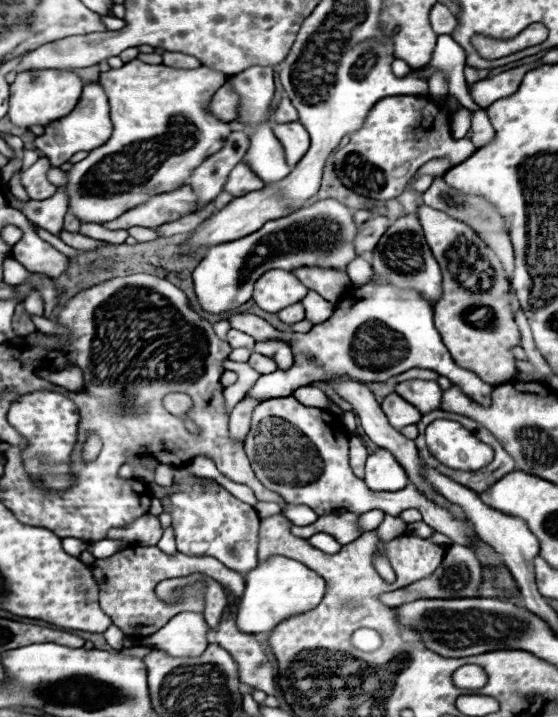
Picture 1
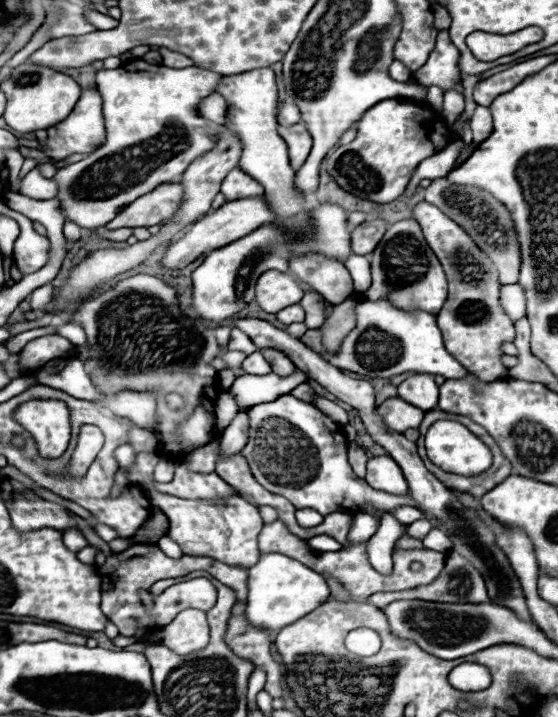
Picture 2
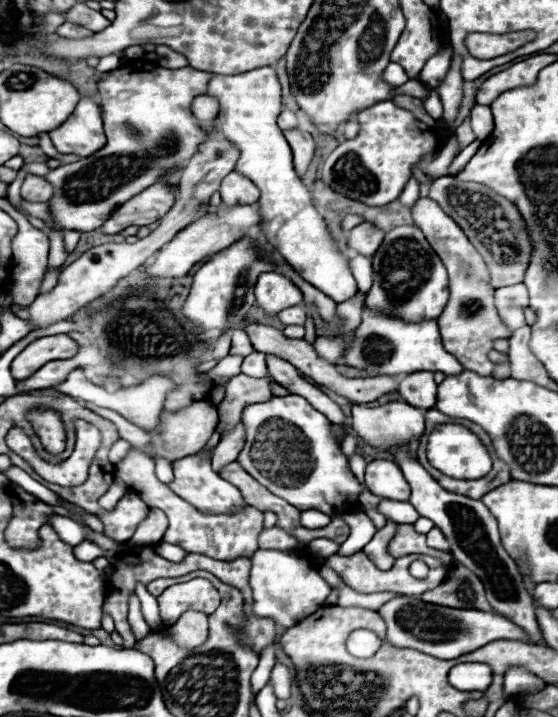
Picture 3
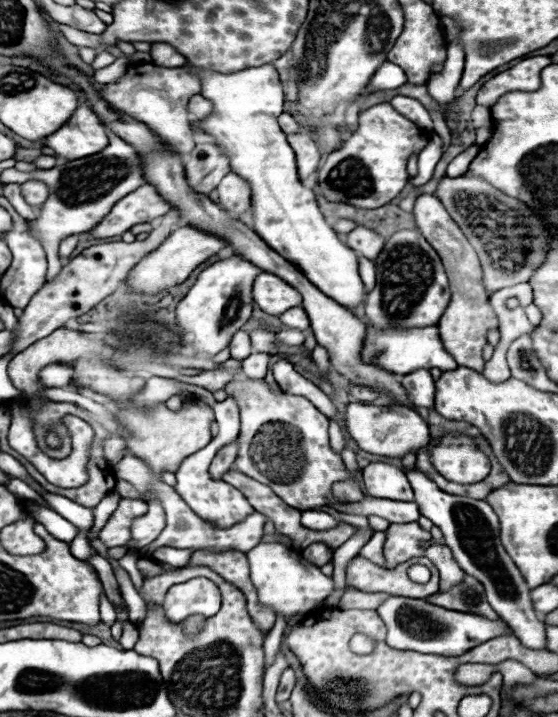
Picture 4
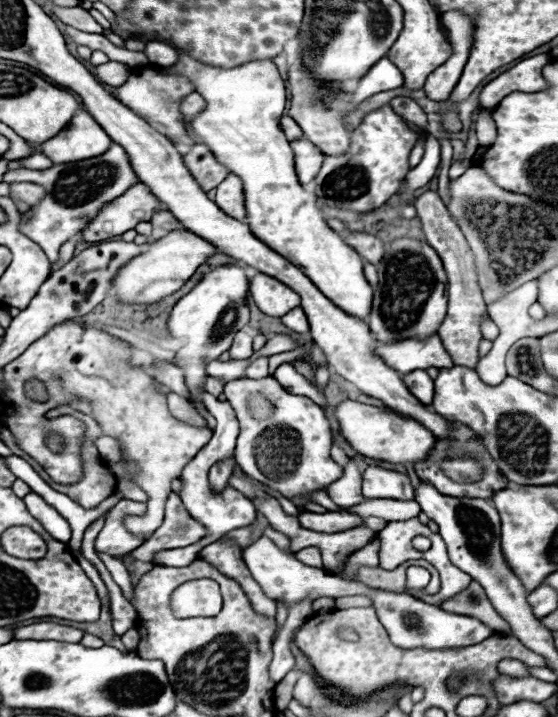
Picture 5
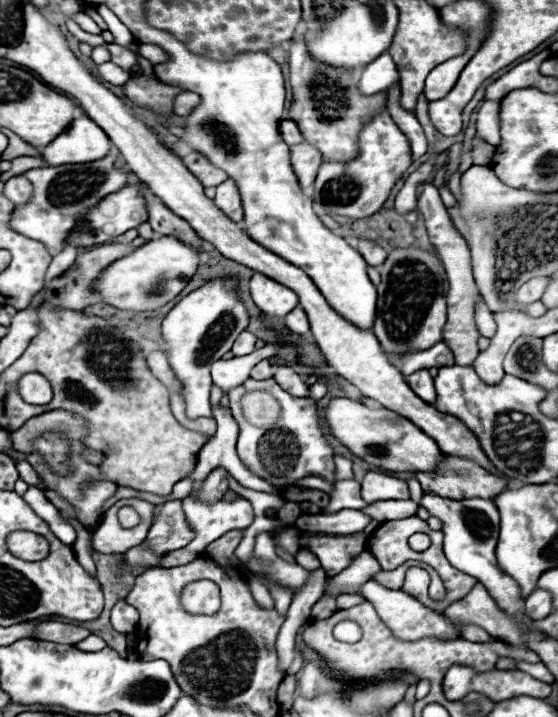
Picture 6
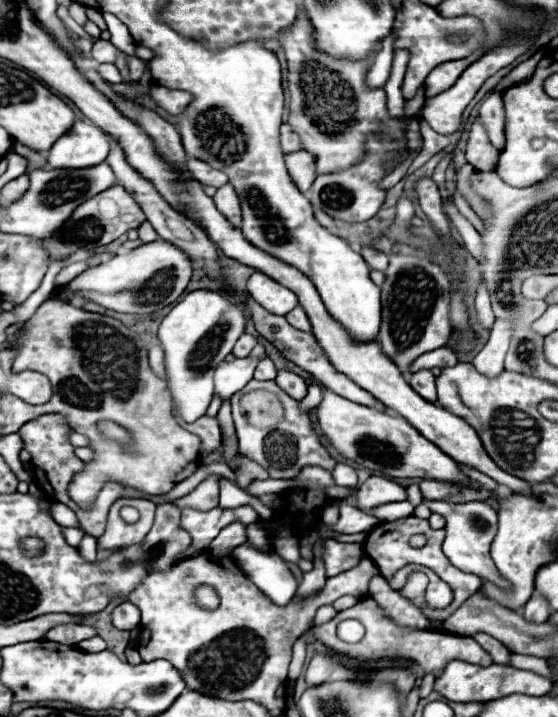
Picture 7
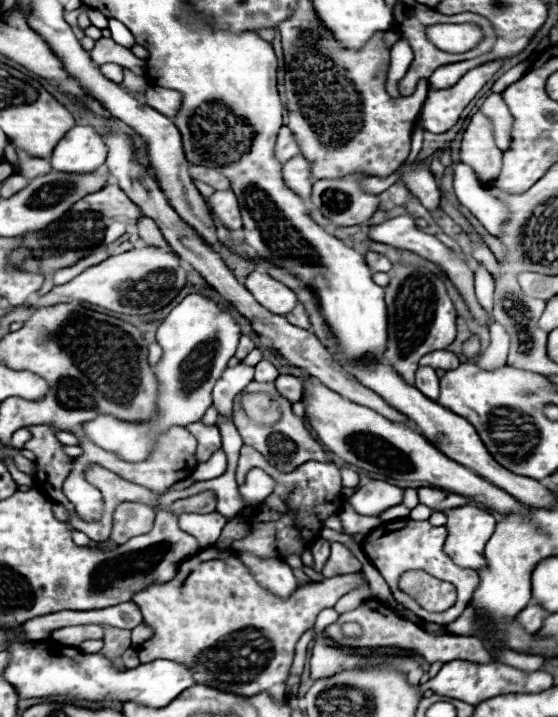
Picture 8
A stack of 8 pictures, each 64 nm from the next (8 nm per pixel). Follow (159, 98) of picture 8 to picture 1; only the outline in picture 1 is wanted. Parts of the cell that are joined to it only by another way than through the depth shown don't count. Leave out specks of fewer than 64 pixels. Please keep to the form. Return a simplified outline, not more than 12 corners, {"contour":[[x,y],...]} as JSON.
{"contour":[[222,86],[210,112],[218,120],[232,122],[238,108],[238,96],[230,86]]}

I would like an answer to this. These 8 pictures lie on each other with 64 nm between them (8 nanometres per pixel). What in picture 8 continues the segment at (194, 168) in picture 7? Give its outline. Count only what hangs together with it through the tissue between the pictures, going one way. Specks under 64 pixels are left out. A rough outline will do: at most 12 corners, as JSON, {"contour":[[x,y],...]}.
{"contour":[[192,166],[194,180],[214,190],[230,190],[230,180],[212,168]]}

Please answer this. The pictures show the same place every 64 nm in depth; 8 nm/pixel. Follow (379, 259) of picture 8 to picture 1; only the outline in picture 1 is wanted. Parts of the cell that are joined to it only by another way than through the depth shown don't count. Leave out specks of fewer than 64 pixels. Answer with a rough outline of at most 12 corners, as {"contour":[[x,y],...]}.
{"contour":[[384,216],[358,226],[354,238],[356,254],[372,252],[390,228]]}

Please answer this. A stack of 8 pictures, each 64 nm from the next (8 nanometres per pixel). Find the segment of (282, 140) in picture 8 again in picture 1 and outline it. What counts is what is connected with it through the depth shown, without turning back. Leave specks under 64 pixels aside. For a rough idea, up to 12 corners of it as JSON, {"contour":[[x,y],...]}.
{"contour":[[282,98],[274,120],[280,124],[296,122],[298,110],[288,98]]}

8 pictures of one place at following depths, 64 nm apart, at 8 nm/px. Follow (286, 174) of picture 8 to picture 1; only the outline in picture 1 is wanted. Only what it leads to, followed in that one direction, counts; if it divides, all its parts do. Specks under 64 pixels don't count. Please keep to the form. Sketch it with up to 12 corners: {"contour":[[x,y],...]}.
{"contour":[[300,122],[276,124],[288,166],[304,158],[310,136]]}

